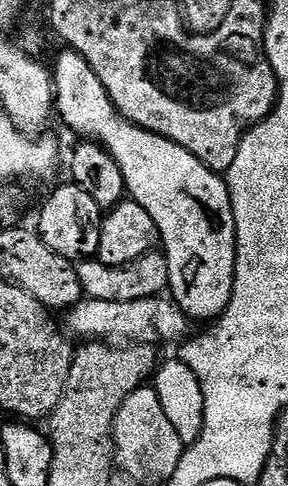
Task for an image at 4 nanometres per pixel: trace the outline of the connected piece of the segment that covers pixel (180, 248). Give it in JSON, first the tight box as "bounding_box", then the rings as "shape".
{"bounding_box":[52,48,237,323],"shape":[[[72,48],[62,49],[62,54],[57,58],[57,70],[52,71],[55,83],[55,114],[61,117],[75,133],[81,134],[82,139],[92,140],[101,143],[109,155],[119,164],[119,172],[123,172],[125,177],[125,189],[128,197],[132,201],[138,202],[143,208],[147,208],[147,213],[151,215],[151,220],[155,220],[155,228],[157,229],[157,237],[160,245],[163,247],[163,253],[167,260],[167,268],[169,269],[169,289],[172,301],[176,302],[177,307],[182,310],[191,320],[197,318],[201,322],[208,323],[210,320],[216,320],[221,317],[221,313],[227,308],[227,304],[231,300],[231,292],[235,284],[235,256],[237,255],[237,241],[235,240],[235,212],[231,208],[231,196],[229,195],[229,183],[218,171],[207,168],[207,164],[203,164],[191,152],[187,152],[187,148],[183,148],[179,144],[175,144],[169,138],[164,138],[158,134],[153,134],[150,130],[142,130],[139,126],[134,126],[132,122],[126,120],[115,108],[115,104],[111,100],[111,96],[107,92],[107,88],[103,88],[103,84],[99,80],[99,76],[87,64],[87,60],[82,54],[77,53]]]}

